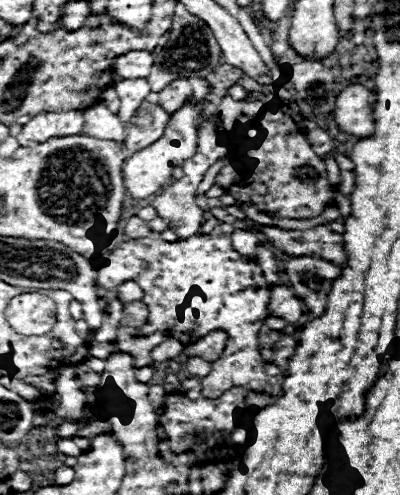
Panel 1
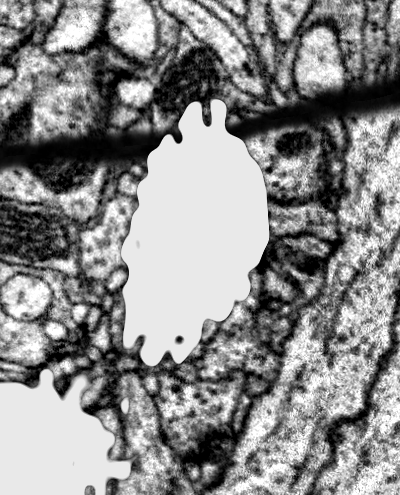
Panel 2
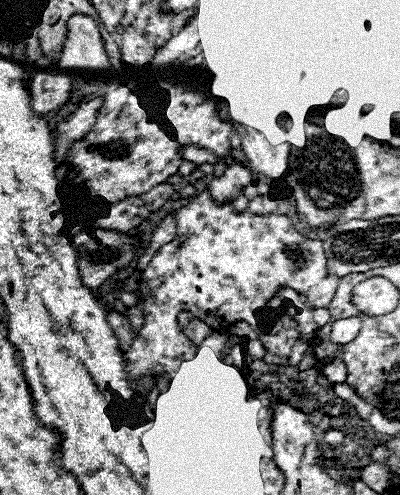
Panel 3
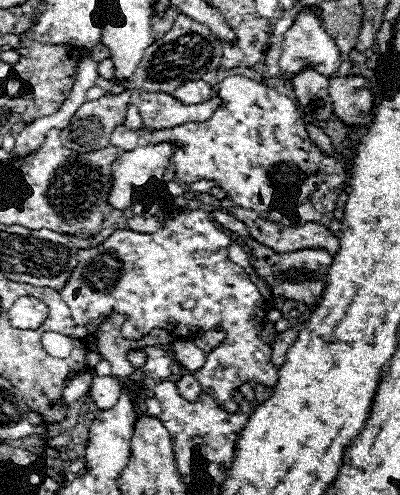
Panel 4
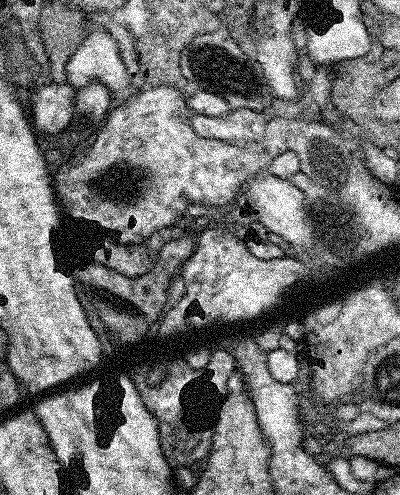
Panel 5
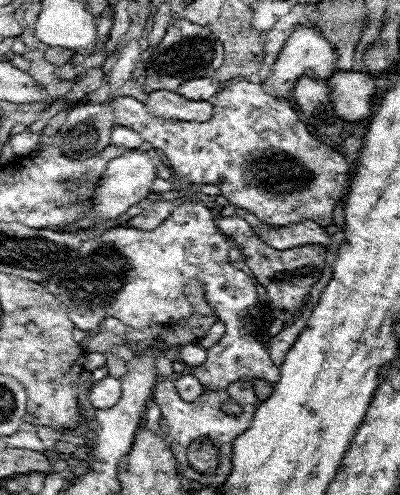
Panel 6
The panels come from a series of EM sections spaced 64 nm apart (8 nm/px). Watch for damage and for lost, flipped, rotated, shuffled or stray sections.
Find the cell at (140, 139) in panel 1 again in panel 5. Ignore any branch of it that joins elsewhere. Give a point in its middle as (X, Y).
(242, 127)

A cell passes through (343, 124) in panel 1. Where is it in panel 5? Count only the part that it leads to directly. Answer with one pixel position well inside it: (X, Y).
(52, 104)

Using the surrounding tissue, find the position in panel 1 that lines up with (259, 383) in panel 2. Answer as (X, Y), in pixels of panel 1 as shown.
(262, 396)

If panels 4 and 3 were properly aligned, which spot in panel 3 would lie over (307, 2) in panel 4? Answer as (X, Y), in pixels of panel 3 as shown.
(88, 18)

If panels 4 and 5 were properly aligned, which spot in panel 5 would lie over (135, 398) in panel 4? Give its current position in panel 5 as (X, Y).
(253, 371)

